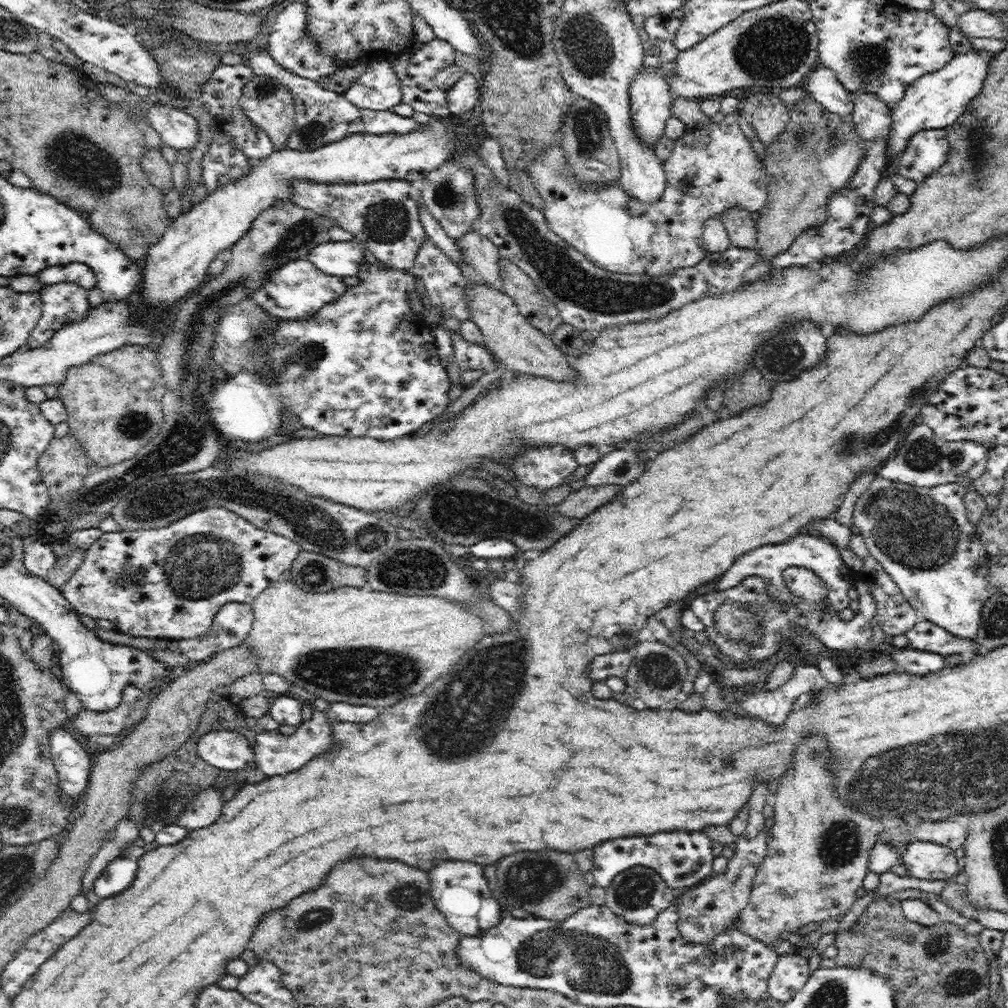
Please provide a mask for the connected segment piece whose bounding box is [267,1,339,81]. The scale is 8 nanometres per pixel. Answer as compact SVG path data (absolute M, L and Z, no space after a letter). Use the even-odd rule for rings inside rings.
M294 1L288 4L280 13L276 14L272 31L269 33L267 49L270 56L290 72L316 81L320 77L331 75L338 70L339 66L336 64L336 59L318 51L316 40L310 39L306 33L306 20L308 20L308 13L306 13L305 1Z

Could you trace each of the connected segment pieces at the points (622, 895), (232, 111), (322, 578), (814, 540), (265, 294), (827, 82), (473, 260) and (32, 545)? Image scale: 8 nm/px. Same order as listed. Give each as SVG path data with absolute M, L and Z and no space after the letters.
M638 865L619 872L605 888L605 903L617 916L622 916L629 924L648 925L670 908L675 899L674 894L656 870Z
M244 62L236 65L220 63L212 72L210 78L203 84L200 90L202 96L198 98L197 105L204 108L212 118L217 120L220 133L224 135L224 138L231 140L236 148L239 148L255 163L255 161L270 156L275 150L266 131L262 130L253 120L250 120L239 104L244 85L253 75L252 68Z
M301 550L291 566L292 583L311 593L367 585L367 568L341 563L326 555Z
M802 533L792 539L788 539L785 543L760 546L742 556L738 556L729 567L729 570L722 576L722 580L712 585L710 590L721 591L734 588L747 577L758 576L766 582L766 587L770 586L770 594L774 598L782 600L782 594L786 594L786 586L782 582L782 576L785 576L788 567L809 568L812 573L820 576L820 579L824 581L828 589L827 608L829 610L840 612L849 607L851 599L848 597L848 590L850 590L850 586L854 587L852 578L849 578L852 570L842 561L840 552L826 537Z
M300 258L290 260L288 264L268 274L250 298L260 304L268 315L279 320L302 321L310 315L316 315L326 304L336 303L347 292L347 288L341 277L326 274L307 258Z
M817 64L803 83L806 93L816 102L838 116L852 117L854 105L852 105L851 93L840 84L835 72Z
M477 229L466 232L455 242L458 249L462 251L463 260L480 274L482 282L500 288L498 260L501 256L498 247Z
M41 535L24 539L24 566L31 574L46 578L56 564L57 556L49 539Z

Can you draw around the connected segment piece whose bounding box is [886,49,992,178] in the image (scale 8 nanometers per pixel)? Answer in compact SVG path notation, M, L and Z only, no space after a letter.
M976 50L955 54L954 58L936 72L921 76L918 80L915 80L914 84L911 84L906 88L904 97L897 106L891 110L892 126L890 126L890 134L888 134L887 140L887 156L889 157L890 168L886 173L887 178L898 174L897 162L900 153L907 147L908 140L912 138L917 132L923 130L930 130L935 128L946 128L952 126L964 114L964 111L970 103L982 90L983 82L986 80L988 62L990 62L992 54L986 50Z

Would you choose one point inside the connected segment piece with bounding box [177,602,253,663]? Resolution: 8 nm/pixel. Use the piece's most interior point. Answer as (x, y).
(231, 625)

